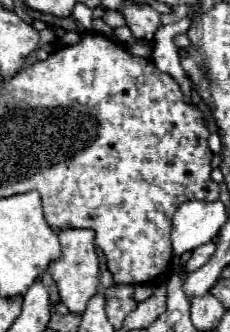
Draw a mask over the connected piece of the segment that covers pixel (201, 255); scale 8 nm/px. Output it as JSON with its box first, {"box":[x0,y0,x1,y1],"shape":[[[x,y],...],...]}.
{"box":[188,242,214,272],"shape":[[[208,242],[208,244],[204,244],[204,246],[200,246],[200,248],[196,248],[194,252],[192,252],[192,256],[190,256],[190,260],[188,260],[188,272],[194,272],[196,268],[200,268],[200,266],[204,266],[208,260],[210,260],[210,256],[212,256],[212,252],[214,252],[214,242]]]}

